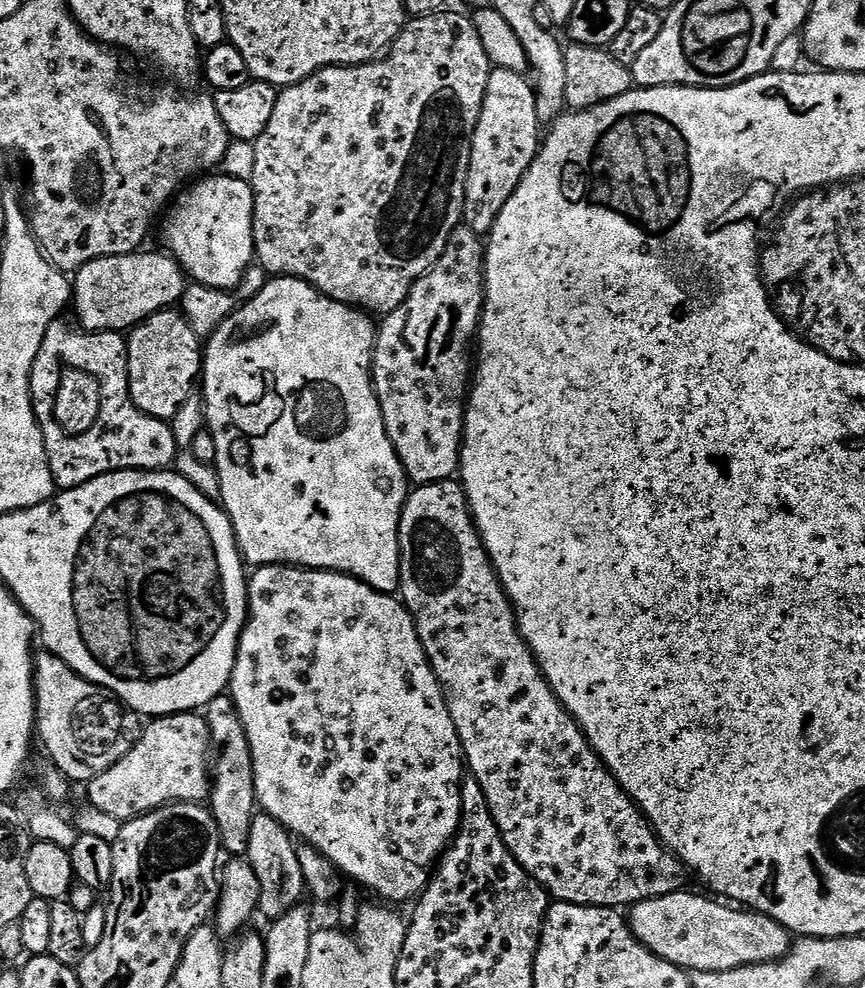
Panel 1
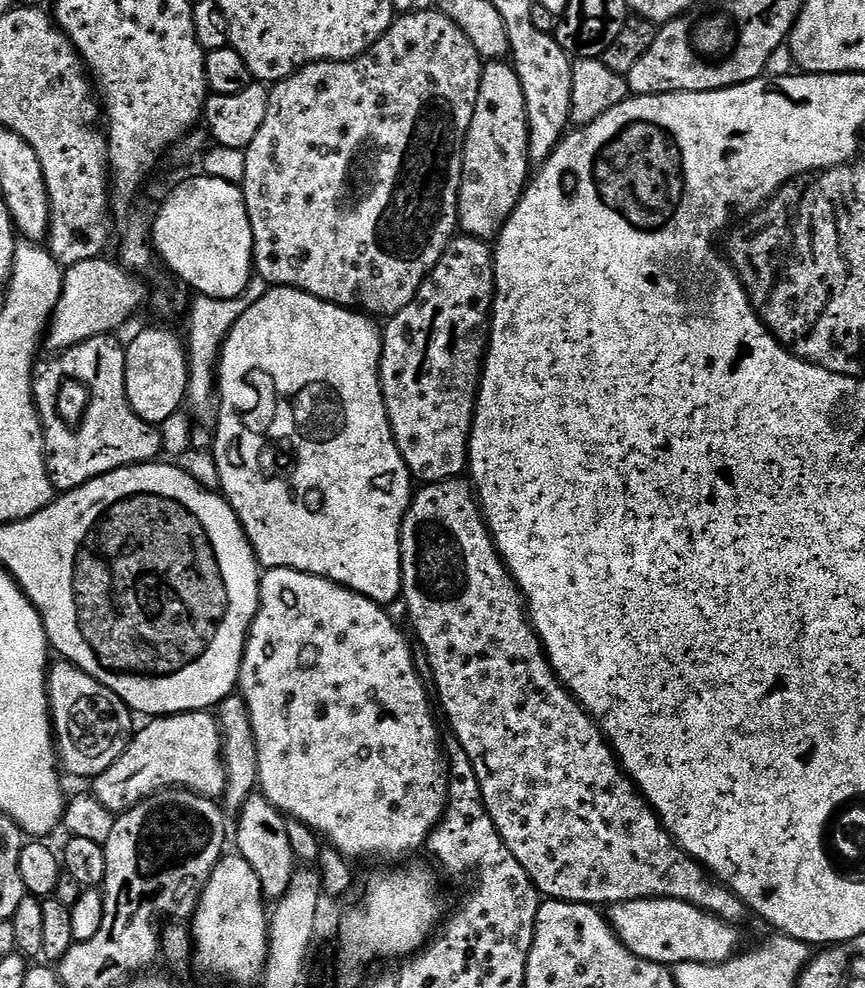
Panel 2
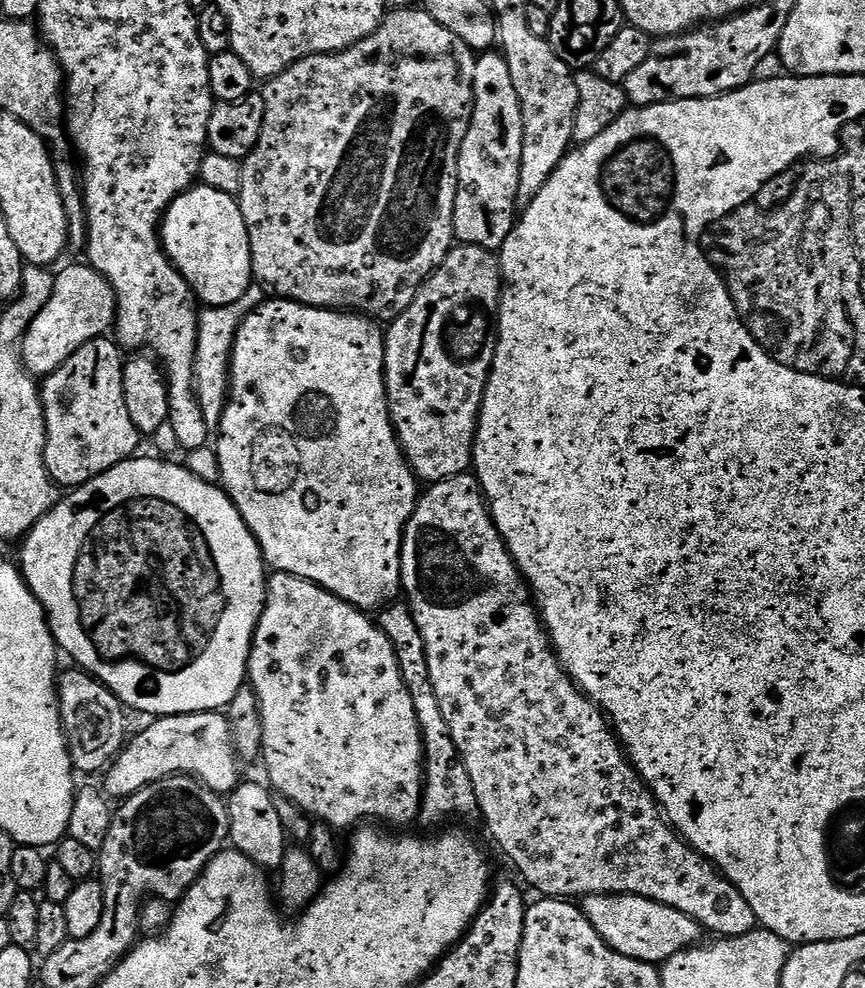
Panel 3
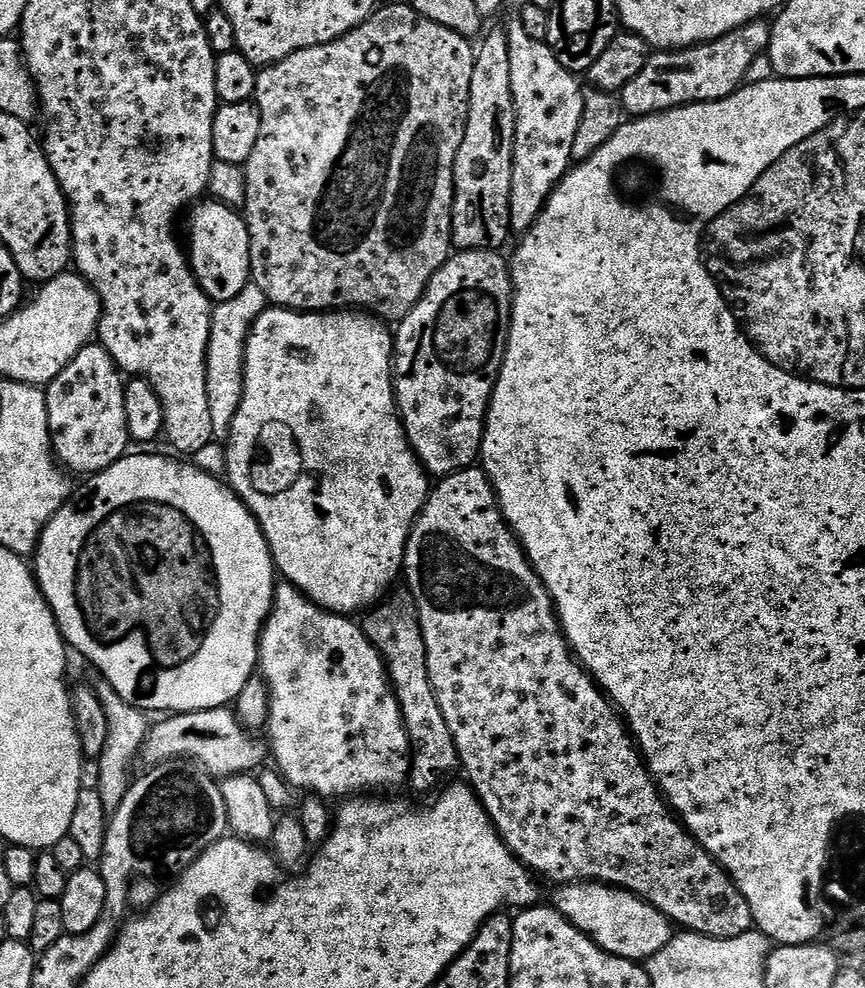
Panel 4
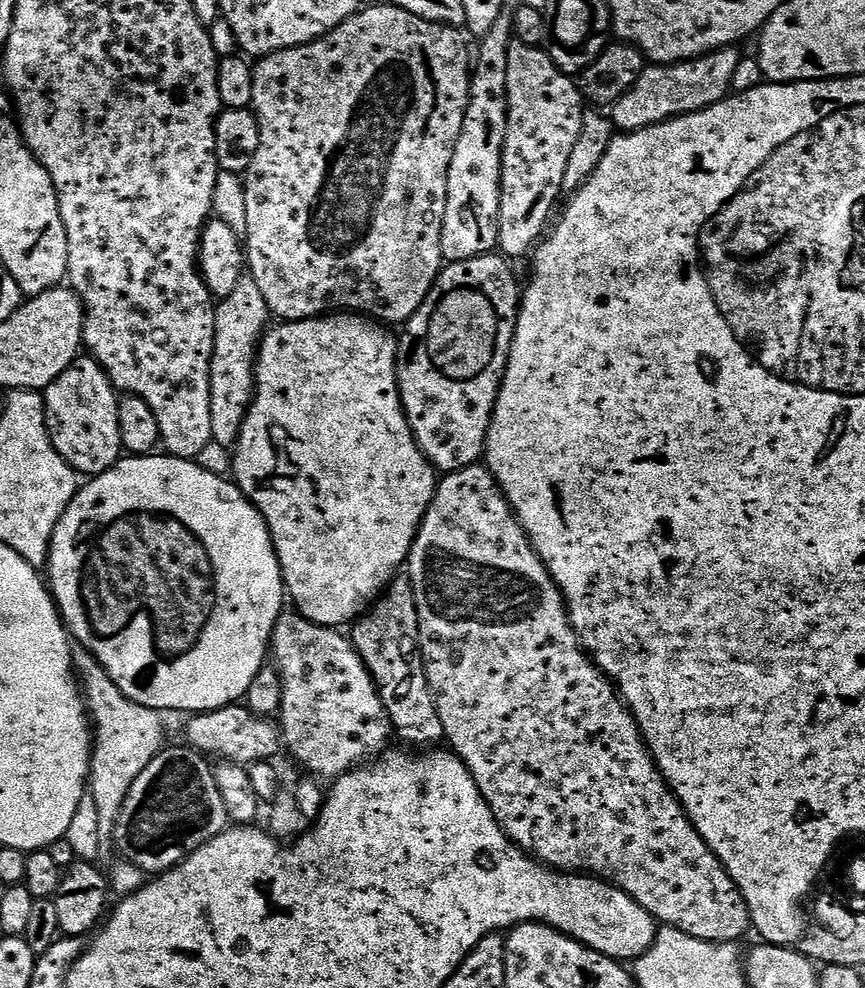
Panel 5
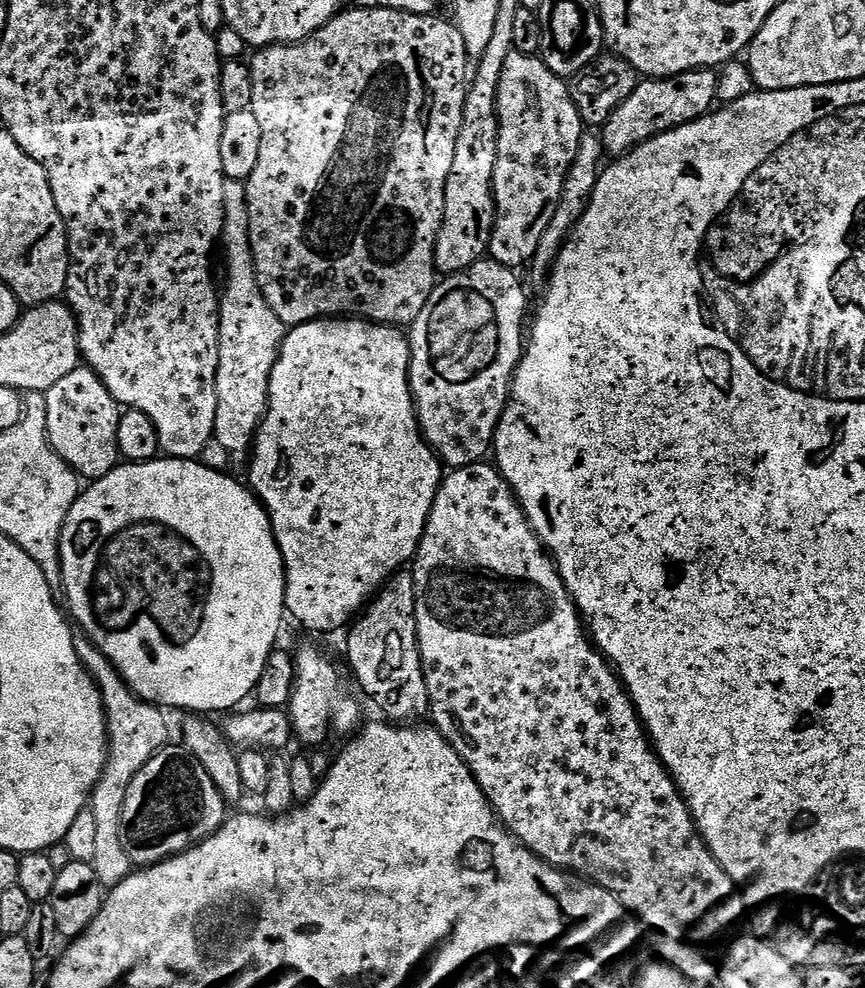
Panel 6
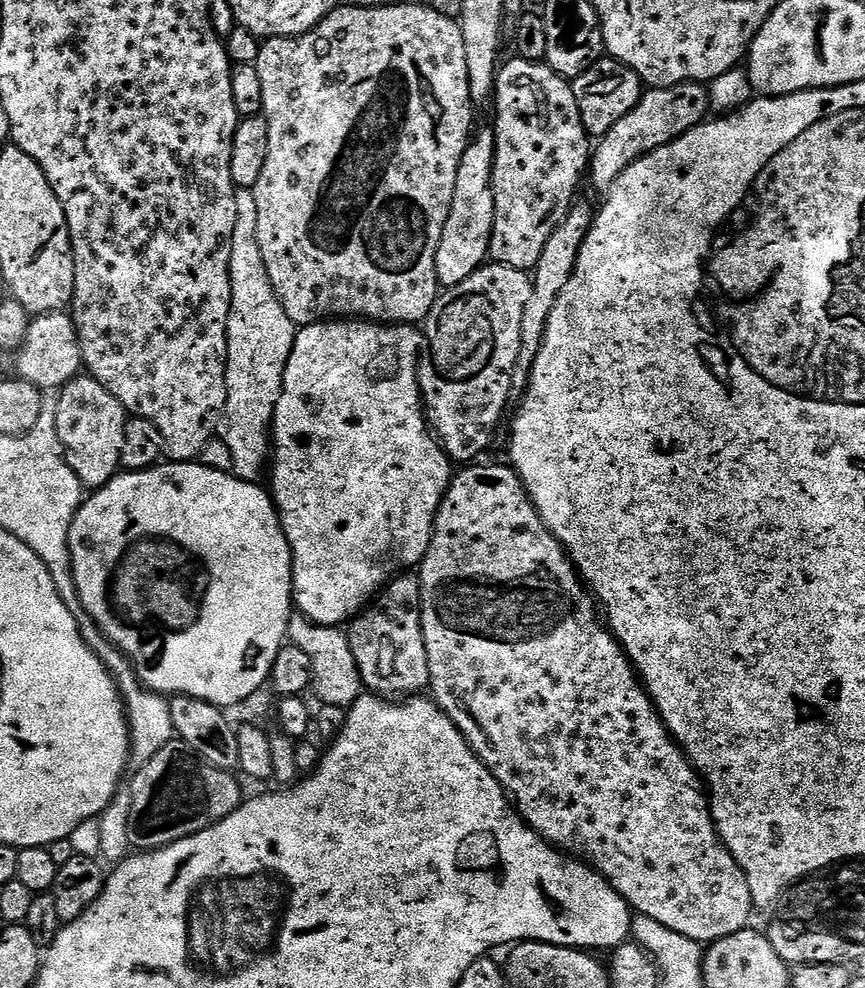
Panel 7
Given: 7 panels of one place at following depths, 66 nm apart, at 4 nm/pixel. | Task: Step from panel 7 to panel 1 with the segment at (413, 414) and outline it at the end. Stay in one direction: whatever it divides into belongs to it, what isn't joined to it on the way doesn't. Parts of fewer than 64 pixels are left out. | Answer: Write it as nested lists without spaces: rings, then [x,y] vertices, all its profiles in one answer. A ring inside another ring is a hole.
[[[278,276],[269,279],[268,284],[262,286],[262,290],[257,296],[250,298],[246,303],[240,305],[240,309],[237,312],[230,314],[230,318],[226,318],[226,322],[222,322],[222,326],[218,326],[218,330],[213,336],[207,337],[206,347],[202,352],[202,392],[204,388],[202,415],[206,421],[207,431],[213,434],[214,445],[217,450],[214,467],[220,479],[220,500],[222,501],[222,507],[232,520],[232,528],[236,532],[236,545],[240,547],[240,555],[244,557],[249,565],[282,564],[298,568],[318,568],[321,572],[341,572],[342,574],[353,576],[362,582],[366,582],[379,592],[392,594],[400,586],[400,515],[404,509],[404,501],[408,499],[410,481],[404,475],[404,467],[400,465],[398,454],[386,434],[382,410],[376,397],[376,387],[372,384],[372,350],[376,346],[377,333],[374,324],[372,328],[372,320],[373,317],[365,314],[361,309],[353,308],[350,304],[343,304],[337,300],[332,300],[326,294],[322,294],[314,285],[308,284],[304,280],[299,280],[293,276]]]

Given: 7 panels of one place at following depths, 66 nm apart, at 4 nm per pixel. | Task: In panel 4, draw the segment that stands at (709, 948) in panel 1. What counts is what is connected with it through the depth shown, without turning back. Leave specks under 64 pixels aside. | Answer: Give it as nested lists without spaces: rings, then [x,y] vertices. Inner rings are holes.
[[[577,882],[557,887],[554,907],[575,931],[584,932],[602,950],[618,958],[646,962],[672,941],[674,925],[641,896],[599,882]]]

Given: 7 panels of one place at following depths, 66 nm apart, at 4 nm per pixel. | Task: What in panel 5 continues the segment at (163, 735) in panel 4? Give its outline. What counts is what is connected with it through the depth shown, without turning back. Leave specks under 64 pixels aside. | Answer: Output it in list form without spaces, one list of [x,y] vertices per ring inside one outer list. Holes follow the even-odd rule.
[[[235,704],[235,705],[228,705],[224,708],[218,708],[212,712],[208,712],[208,713],[197,713],[196,715],[193,715],[189,720],[191,720],[187,726],[186,726],[186,736],[188,738],[187,743],[196,749],[196,751],[211,756],[210,754],[214,754],[216,756],[220,756],[220,757],[216,757],[216,758],[223,758],[225,761],[231,762],[231,763],[237,763],[241,766],[248,766],[251,765],[253,763],[261,763],[261,762],[266,762],[272,759],[275,759],[276,755],[279,754],[279,752],[283,751],[283,733],[282,730],[280,728],[280,726],[275,722],[272,721],[271,719],[265,718],[265,717],[258,717],[256,716],[253,712],[249,711],[249,709],[242,704]]]

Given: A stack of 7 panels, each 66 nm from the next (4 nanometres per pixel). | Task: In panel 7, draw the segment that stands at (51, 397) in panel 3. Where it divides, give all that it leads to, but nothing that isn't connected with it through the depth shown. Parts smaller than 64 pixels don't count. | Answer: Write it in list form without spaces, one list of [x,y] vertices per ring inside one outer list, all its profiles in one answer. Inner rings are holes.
[[[87,374],[69,380],[59,389],[57,396],[60,397],[52,412],[52,424],[56,427],[55,443],[62,449],[65,462],[70,470],[74,470],[85,489],[95,490],[109,484],[121,471],[118,462],[118,434],[126,416],[124,408]]]

